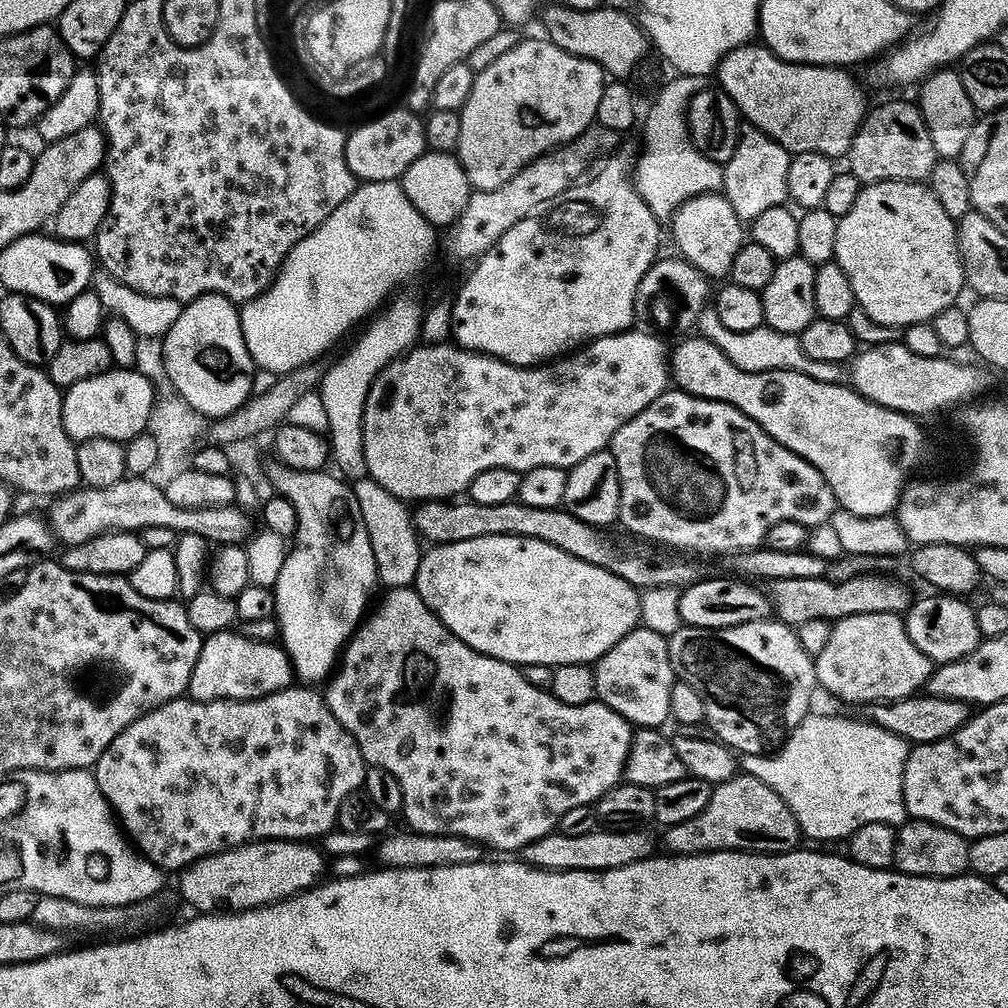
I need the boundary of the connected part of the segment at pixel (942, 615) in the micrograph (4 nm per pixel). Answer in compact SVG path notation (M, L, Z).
M928 595L932 596L913 599L911 608L903 617L910 642L914 642L914 646L918 646L918 650L922 650L922 654L926 654L926 658L936 666L966 658L980 645L982 639L976 621L976 608L959 596Z

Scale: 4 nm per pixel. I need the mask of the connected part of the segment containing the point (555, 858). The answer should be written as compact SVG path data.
M598 826L590 834L577 834L575 838L557 830L526 845L522 849L522 860L531 868L542 868L545 872L605 872L649 859L657 851L656 844L658 848L657 837L655 840L644 828L615 832Z

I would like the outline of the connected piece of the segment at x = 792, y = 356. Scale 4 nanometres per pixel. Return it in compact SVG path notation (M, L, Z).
M714 310L701 311L698 316L699 324L699 335L710 342L714 342L714 346L718 346L718 350L722 350L726 354L726 358L730 358L730 362L734 362L734 366L738 366L747 372L789 368L790 370L798 370L810 378L821 380L827 384L837 383L841 379L841 365L834 362L814 362L814 358L810 358L810 354L806 354L802 350L799 339L795 335L786 332L776 332L773 328L767 326L755 328L749 332L726 330L726 326L722 326L722 322Z

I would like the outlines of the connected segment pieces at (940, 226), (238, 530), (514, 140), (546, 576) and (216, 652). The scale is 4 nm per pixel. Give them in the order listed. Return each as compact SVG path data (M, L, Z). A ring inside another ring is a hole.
M883 180L877 184L866 184L860 189L858 202L854 202L854 206L850 206L847 214L838 219L838 239L834 242L834 263L842 266L846 278L850 278L850 286L854 290L857 305L862 310L866 310L866 314L870 314L874 322L882 322L886 326L894 326L901 330L907 328L909 324L931 322L939 312L953 307L959 301L956 299L959 298L960 291L965 291L966 288L964 264L960 260L960 244L956 241L957 227L957 221L950 219L946 210L942 210L938 198L934 198L932 189L923 183L911 180Z
M128 474L124 479L114 482L114 486L81 486L57 495L52 502L46 513L48 526L53 537L59 543L61 540L61 545L70 548L89 544L95 536L104 532L136 532L150 526L166 526L178 534L198 534L212 546L243 545L254 535L252 512L247 507L241 507L236 502L205 508L174 506L174 502L166 498L163 487L159 483L156 485L147 475Z
M540 38L540 40L521 39L520 43L514 46L514 50L506 50L506 54L502 54L502 58L498 58L495 62L490 62L490 66L486 66L486 70L476 73L476 81L470 90L470 98L466 98L466 102L460 108L462 135L458 140L458 146L454 155L462 167L464 167L468 183L472 185L473 189L482 192L494 190L505 184L510 178L514 178L532 160L537 159L540 155L554 148L558 148L560 145L571 142L583 134L584 131L594 124L598 102L602 98L602 90L605 83L606 73L604 69L598 66L598 62L590 62L586 58L578 58L574 54L566 54L566 50L554 46L546 38Z
M483 536L470 538L466 542L453 544L437 544L429 547L420 557L418 574L414 585L416 593L426 602L428 609L448 627L459 640L466 642L474 650L487 656L493 656L507 664L525 666L527 664L549 664L555 666L566 662L582 662L592 664L599 660L610 646L614 646L624 635L641 623L640 619L640 592L618 578L610 570L602 570L590 562L582 562L582 558L574 558L566 554L566 550L558 550L558 546L550 546L550 542L542 542L533 536Z
M239 630L215 632L201 643L187 695L194 700L257 700L294 684L292 659L279 643L254 642Z

